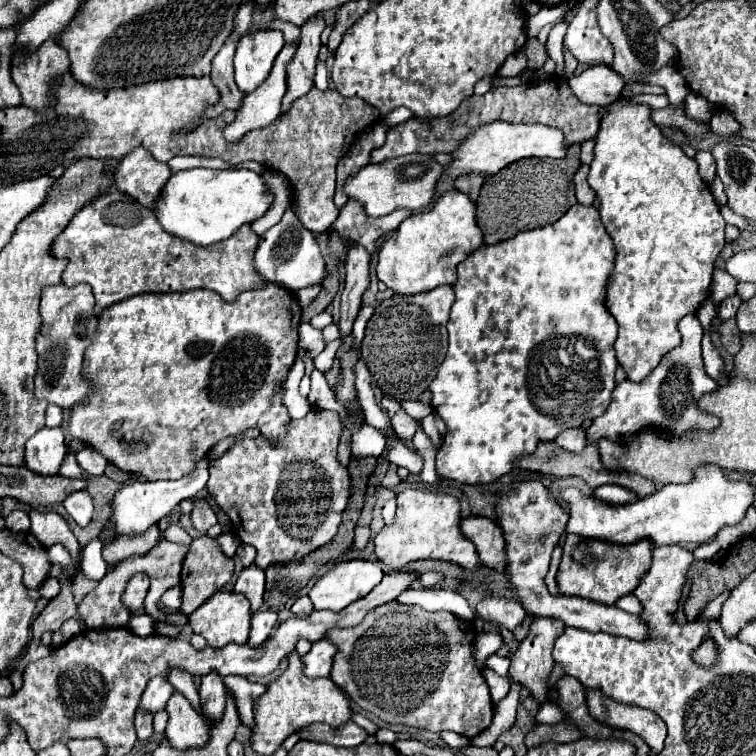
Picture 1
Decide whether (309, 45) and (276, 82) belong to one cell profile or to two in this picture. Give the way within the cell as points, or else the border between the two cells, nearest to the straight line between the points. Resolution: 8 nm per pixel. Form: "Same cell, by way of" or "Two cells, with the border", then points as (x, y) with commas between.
Two cells, with the border (280, 116), (282, 100), (287, 90), (286, 66), (292, 59), (292, 56), (294, 56), (297, 45)

